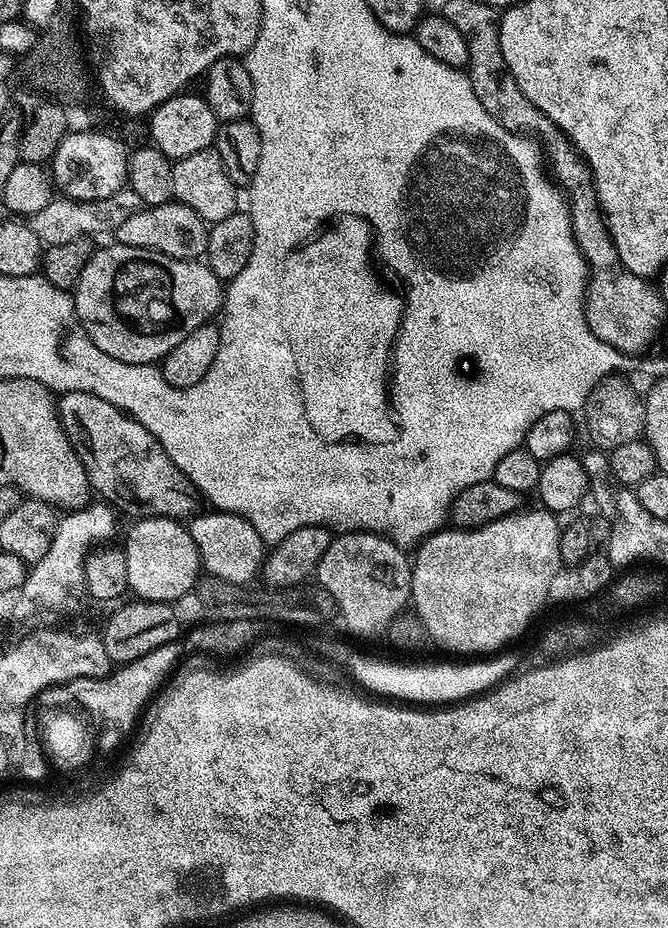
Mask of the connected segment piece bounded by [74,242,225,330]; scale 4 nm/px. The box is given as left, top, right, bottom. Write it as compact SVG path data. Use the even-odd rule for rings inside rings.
M115 242L109 244L109 248L97 247L93 251L90 262L86 262L74 289L76 310L84 308L86 292L88 292L88 298L90 298L90 294L94 292L92 286L96 288L98 282L106 282L106 286L112 284L112 296L114 296L114 302L118 302L122 298L122 290L128 290L128 286L118 284L118 272L130 272L130 284L136 284L136 282L140 284L140 278L144 280L144 264L154 260L154 262L162 262L170 270L172 280L174 280L174 300L176 302L168 300L166 304L162 304L162 306L170 306L170 312L172 312L172 308L176 308L174 310L176 320L170 320L170 326L174 326L174 324L180 326L182 318L184 318L186 326L192 326L192 330L196 330L198 326L209 323L221 311L225 285L208 269L207 263L200 260L170 258L166 254L158 254L154 250L142 250L138 246L126 246Z

